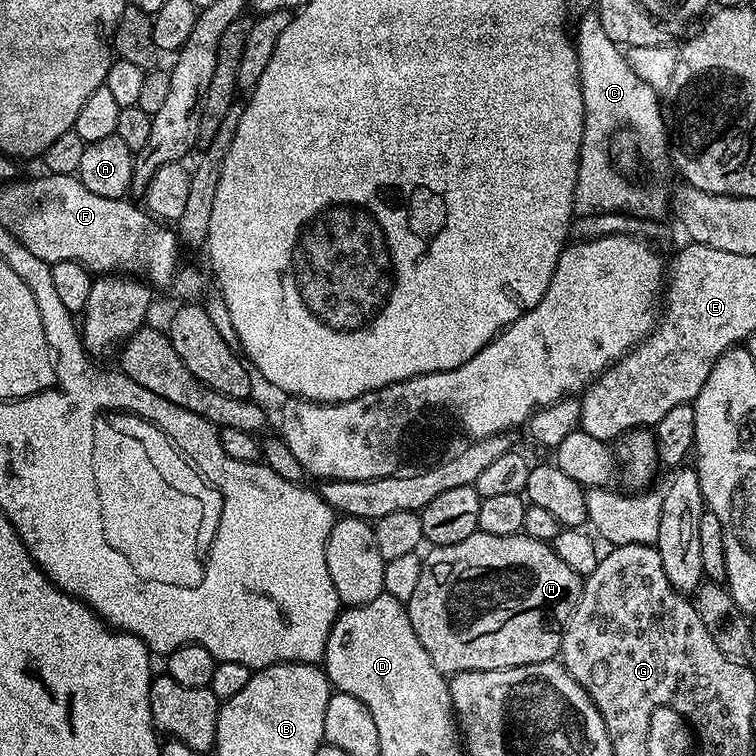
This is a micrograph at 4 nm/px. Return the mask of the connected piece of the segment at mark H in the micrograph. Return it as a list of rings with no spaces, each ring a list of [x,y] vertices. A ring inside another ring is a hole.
[[[478,530],[470,538],[462,538],[462,542],[427,550],[420,562],[422,574],[418,574],[418,587],[410,594],[406,607],[418,642],[422,642],[439,672],[502,670],[559,657],[564,628],[580,601],[582,577],[558,558],[551,544],[523,534],[499,536]]]

